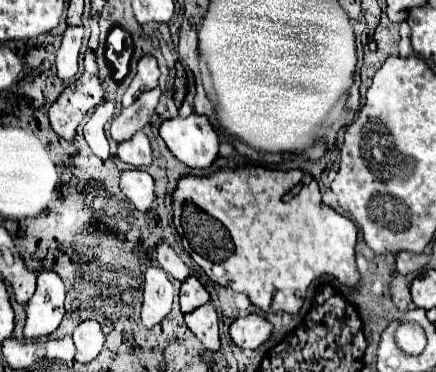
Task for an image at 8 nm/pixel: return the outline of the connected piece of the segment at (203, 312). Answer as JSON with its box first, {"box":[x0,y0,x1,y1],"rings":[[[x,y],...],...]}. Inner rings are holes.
{"box":[185,303,219,351],"rings":[[[205,303],[203,307],[187,313],[185,323],[209,351],[219,351],[219,315],[213,303]]]}

